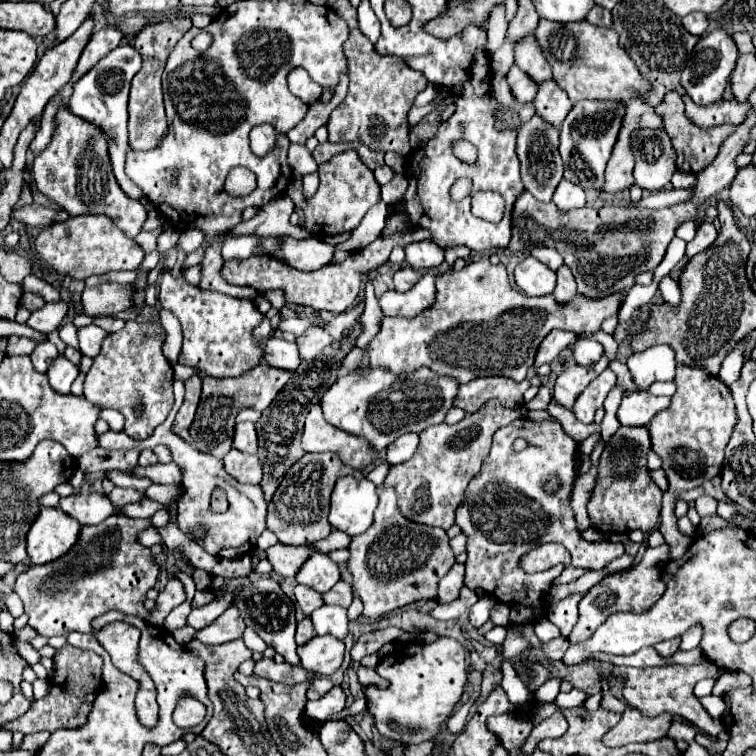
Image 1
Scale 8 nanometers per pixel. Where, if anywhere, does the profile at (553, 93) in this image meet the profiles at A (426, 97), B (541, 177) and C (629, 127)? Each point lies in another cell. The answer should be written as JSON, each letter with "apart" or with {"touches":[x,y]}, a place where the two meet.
{"A":"apart","B":{"touches":[545,120]},"C":{"touches":[562,89]}}

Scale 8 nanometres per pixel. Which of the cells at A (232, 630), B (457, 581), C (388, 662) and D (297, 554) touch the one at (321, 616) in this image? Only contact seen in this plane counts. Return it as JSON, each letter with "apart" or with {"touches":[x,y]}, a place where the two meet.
{"A":"apart","B":"apart","C":"apart","D":"apart"}

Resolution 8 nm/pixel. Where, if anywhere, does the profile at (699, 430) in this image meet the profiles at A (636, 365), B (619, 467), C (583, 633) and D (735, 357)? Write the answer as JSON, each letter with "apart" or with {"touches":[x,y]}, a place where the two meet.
{"A":{"touches":[674,372]},"B":{"touches":[661,506]},"C":{"touches":[668,549]},"D":{"touches":[721,381]}}

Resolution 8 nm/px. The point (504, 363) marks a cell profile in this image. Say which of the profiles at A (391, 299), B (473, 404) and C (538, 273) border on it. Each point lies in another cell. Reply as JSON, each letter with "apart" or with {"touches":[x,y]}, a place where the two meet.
{"A":{"touches":[421,312]},"B":{"touches":[491,376]},"C":{"touches":[532,295]}}

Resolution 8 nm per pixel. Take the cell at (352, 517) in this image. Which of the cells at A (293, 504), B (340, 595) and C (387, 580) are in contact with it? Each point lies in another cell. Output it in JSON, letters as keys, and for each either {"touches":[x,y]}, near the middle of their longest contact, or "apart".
{"A":{"touches":[329,521]},"B":"apart","C":{"touches":[372,516]}}

